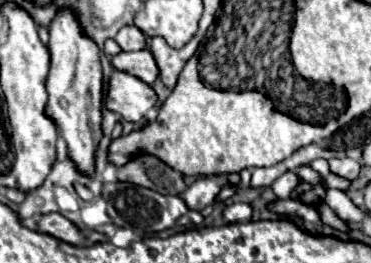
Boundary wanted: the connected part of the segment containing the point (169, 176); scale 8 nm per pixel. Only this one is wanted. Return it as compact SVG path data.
M149 154L135 156L131 162L119 168L117 176L121 182L131 182L149 190L157 190L159 194L183 194L183 190L187 188L179 172Z

